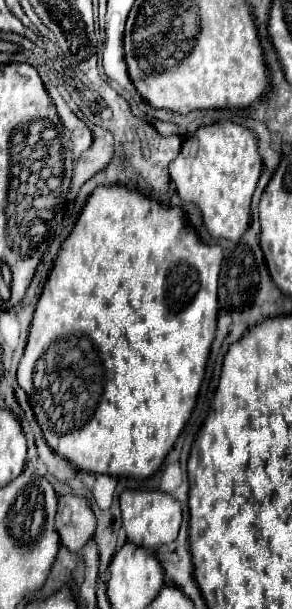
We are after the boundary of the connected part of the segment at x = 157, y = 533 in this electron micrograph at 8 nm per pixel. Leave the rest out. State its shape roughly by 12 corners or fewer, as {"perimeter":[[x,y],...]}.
{"perimeter":[[155,489],[119,497],[127,539],[175,541],[181,503]]}

